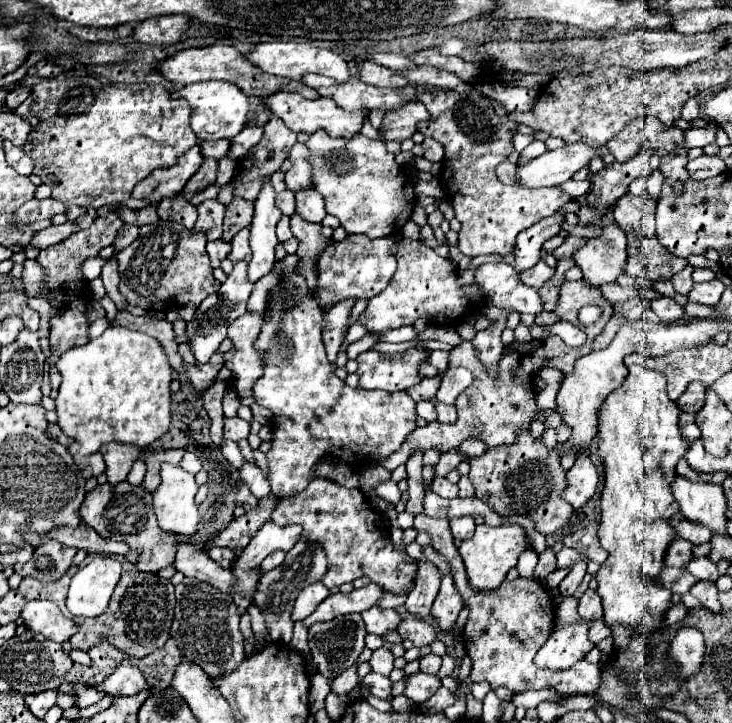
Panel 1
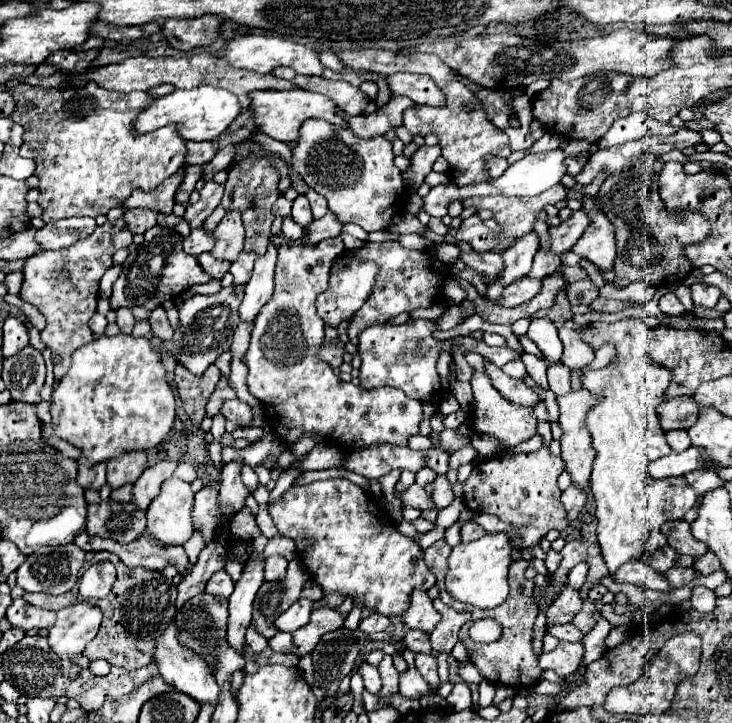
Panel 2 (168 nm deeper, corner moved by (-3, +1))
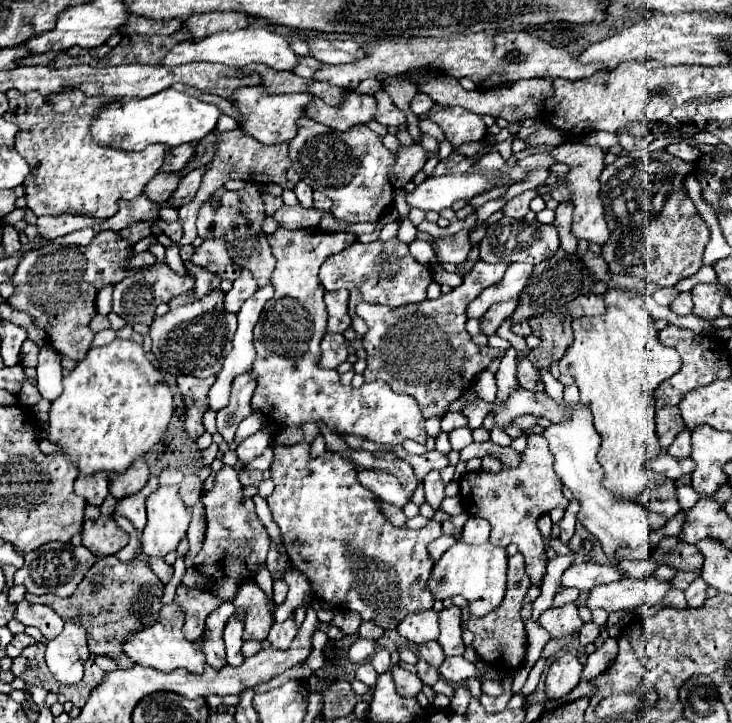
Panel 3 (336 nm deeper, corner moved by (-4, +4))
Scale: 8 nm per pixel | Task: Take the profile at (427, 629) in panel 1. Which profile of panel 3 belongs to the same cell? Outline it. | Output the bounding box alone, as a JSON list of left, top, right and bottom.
[418,642,444,668]

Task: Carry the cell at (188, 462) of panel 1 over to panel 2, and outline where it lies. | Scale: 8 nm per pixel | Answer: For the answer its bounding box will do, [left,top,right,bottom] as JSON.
[173,463,197,483]

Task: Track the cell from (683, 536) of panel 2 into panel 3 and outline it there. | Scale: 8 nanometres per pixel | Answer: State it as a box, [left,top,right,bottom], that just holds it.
[652,536,704,570]

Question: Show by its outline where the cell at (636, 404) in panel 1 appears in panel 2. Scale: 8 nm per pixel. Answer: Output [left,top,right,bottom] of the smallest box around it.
[581,319,697,575]

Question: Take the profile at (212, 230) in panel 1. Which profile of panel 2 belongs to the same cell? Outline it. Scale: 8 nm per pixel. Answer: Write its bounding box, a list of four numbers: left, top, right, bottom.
[183,229,215,255]

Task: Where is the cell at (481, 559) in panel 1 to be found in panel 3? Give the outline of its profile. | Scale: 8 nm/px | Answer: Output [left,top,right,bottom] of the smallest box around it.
[428,540,508,616]

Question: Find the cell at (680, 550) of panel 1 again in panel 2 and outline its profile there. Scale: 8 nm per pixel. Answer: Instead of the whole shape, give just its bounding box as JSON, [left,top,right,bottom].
[641,547,677,573]

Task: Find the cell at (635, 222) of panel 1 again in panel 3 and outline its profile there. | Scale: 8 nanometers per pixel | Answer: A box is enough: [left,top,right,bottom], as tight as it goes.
[600,152,710,286]

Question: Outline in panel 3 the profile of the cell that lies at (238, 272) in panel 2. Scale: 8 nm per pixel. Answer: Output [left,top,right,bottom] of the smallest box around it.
[224,268,258,312]

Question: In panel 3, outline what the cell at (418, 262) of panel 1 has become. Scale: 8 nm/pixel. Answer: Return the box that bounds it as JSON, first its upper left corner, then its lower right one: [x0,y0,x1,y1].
[320,238,433,328]

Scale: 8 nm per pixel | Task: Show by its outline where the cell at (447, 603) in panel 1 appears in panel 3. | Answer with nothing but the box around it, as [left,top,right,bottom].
[438,604,464,656]

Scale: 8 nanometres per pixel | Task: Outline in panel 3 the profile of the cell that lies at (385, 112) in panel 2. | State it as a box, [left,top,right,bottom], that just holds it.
[310,92,378,132]

